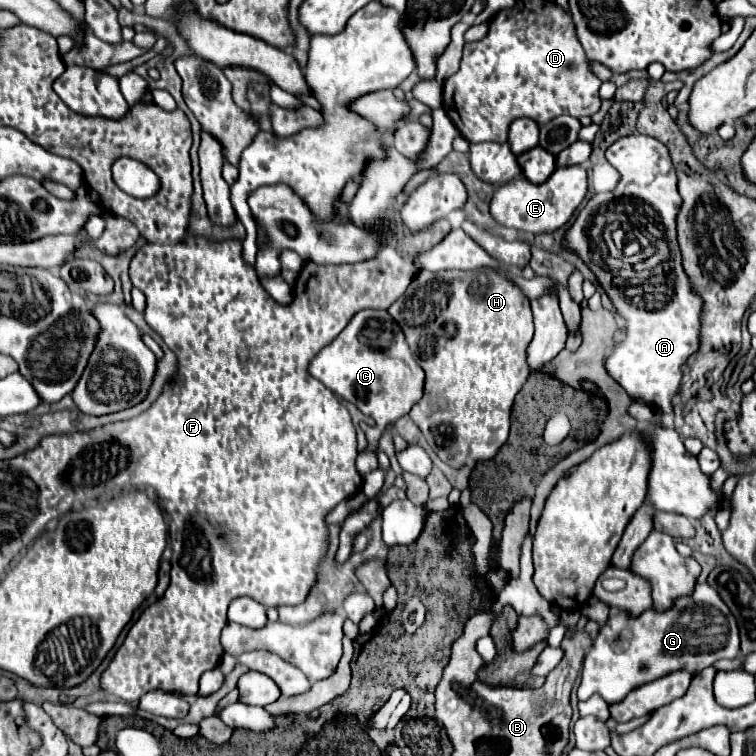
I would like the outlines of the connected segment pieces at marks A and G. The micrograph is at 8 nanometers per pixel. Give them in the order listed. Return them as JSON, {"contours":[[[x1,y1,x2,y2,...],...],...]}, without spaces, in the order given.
{"contours":[[[643,134,619,138,607,148,605,158,621,174,621,180,615,190,595,194,585,204,573,226,565,232,561,246,575,252,589,266,597,278,597,284,613,302,617,314,625,318,625,338,605,360,609,376,633,400,643,400,659,414,673,414,671,398,679,392,681,386,681,366,699,348,701,314,701,298,695,296,689,288,689,280,681,268,681,254,675,238,675,216,681,206,675,168,667,148,659,140]],[[697,584,691,596,679,598,667,612,647,610,639,618,627,618,625,612,609,614,609,620,593,640,585,656,579,700,587,700,593,692,601,694,609,704,619,702,629,690,661,678,675,670,701,672,719,658,737,658,739,628,717,590,709,584]]]}

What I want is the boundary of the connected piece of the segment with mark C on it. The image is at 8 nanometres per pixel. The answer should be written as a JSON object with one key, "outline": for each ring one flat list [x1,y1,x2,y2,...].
{"outline":[[387,310,357,312,333,342,311,358,307,370,335,396,355,404,365,416,371,416,381,430,405,416,423,396,423,370,413,360,399,324]]}

